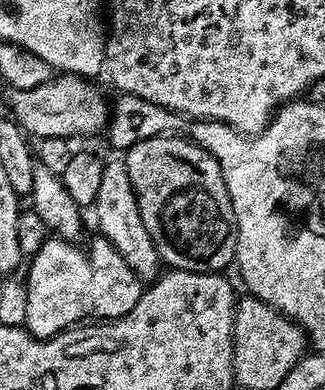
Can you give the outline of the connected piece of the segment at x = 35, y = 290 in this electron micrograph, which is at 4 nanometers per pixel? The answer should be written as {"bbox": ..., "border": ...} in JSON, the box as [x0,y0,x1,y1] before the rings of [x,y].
{"bbox":[23,238,145,340],"border":[[[48,238],[43,246],[36,251],[27,261],[28,278],[23,281],[26,292],[26,316],[23,327],[30,335],[38,340],[49,340],[67,328],[75,328],[76,325],[85,322],[107,322],[120,320],[134,306],[138,306],[138,298],[142,295],[145,285],[136,277],[134,270],[122,262],[122,254],[114,250],[111,242],[103,238],[89,246],[88,252],[76,248],[73,241],[59,238]]]}

